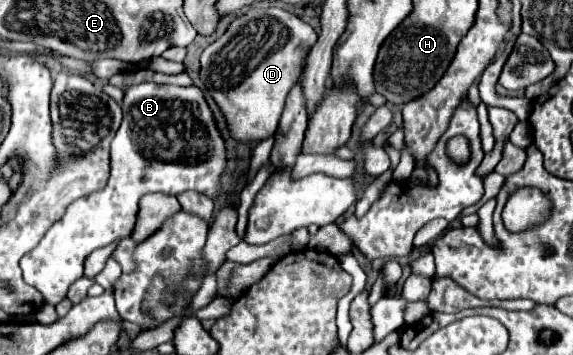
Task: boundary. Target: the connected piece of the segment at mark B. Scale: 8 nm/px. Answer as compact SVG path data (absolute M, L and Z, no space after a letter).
M140 83L132 85L124 91L122 99L122 125L112 141L112 173L108 179L108 185L102 191L94 191L92 195L84 195L68 205L62 219L58 219L42 237L38 247L34 247L30 253L26 253L20 259L22 277L28 285L36 287L44 303L56 305L60 303L70 285L82 277L84 271L84 259L94 250L102 248L116 239L130 237L136 213L138 213L138 201L146 193L162 191L170 195L178 195L186 189L196 189L200 193L206 193L208 197L216 197L222 193L220 175L226 167L226 149L224 139L218 133L212 113L204 101L204 93L190 85L190 87L176 87L176 85L158 85L158 83Z

